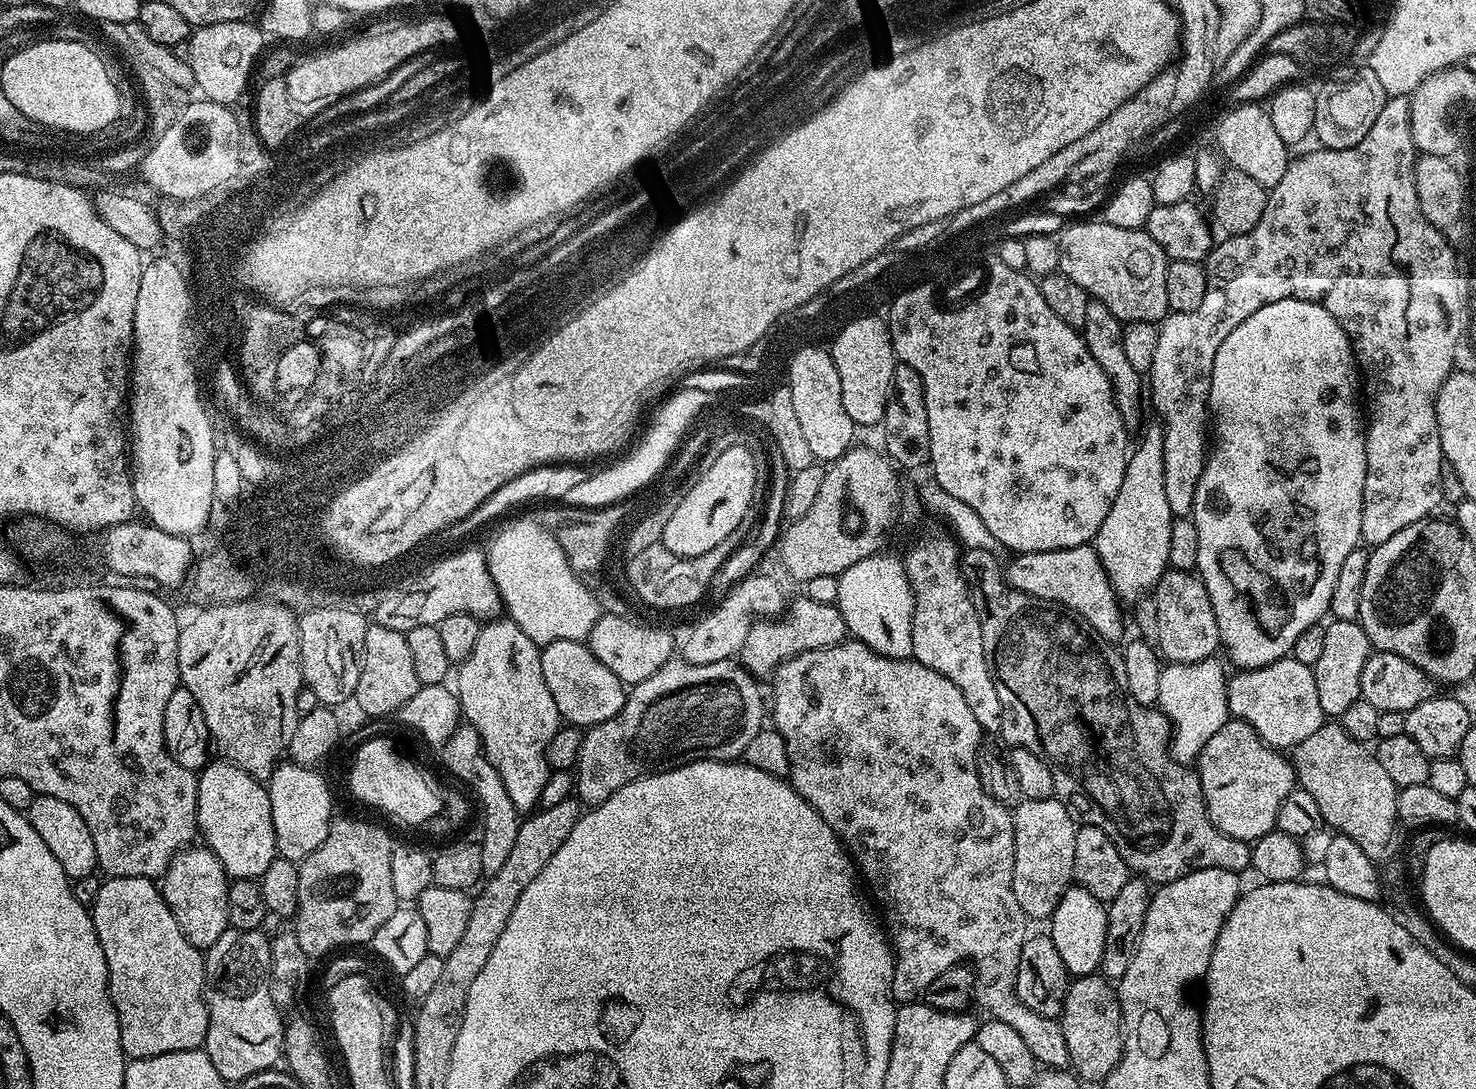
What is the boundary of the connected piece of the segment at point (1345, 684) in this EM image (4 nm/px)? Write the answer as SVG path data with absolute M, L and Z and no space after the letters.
M1333 619L1324 624L1326 634L1326 647L1318 658L1318 662L1312 665L1314 683L1318 686L1318 702L1322 706L1325 717L1339 718L1346 714L1354 702L1362 699L1362 670L1366 667L1368 657L1374 649L1370 638L1366 638L1366 630L1356 620Z

